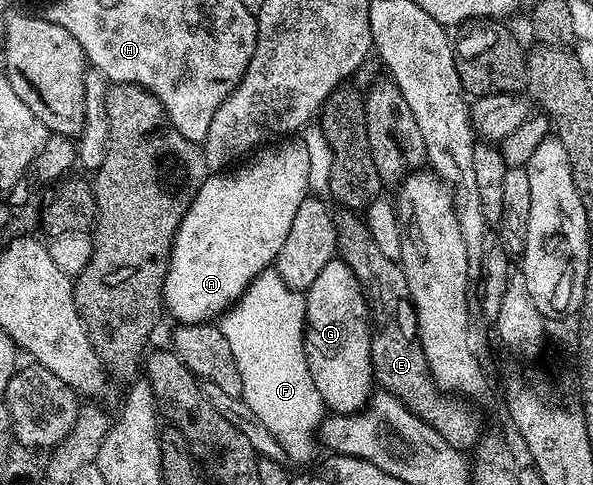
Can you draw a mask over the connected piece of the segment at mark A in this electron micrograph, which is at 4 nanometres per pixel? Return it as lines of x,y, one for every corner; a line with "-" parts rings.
294,140
283,141
286,142
283,146
267,145
265,148
259,149
253,157
249,160
243,161
241,164
235,165
229,172
211,173
204,180
202,187
196,192
196,196
192,200
192,204
188,208
188,212
180,220
180,228
176,232
174,243
172,244
172,252
170,253
170,270
166,273
166,279
162,285
162,301
165,309
168,311
168,314
171,314
171,316
175,318
173,320
175,323
209,323
211,320
217,319
219,315
229,310
230,307
233,306
239,298
241,298
242,294
250,287
250,282
256,275
261,274
263,270
273,267
275,263
277,263
280,248
284,248
284,240
288,236
290,229
292,229
292,220
296,216
296,208
300,208
302,201
308,197
308,150
301,140
295,140
295,142
290,141

